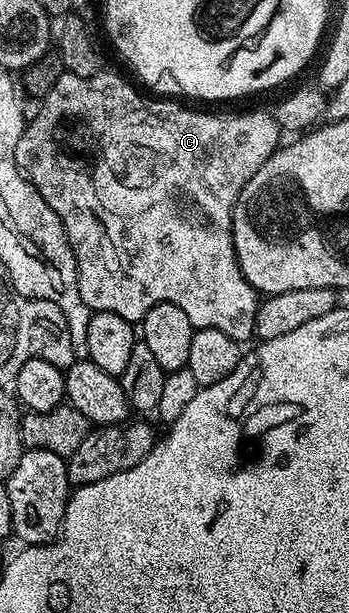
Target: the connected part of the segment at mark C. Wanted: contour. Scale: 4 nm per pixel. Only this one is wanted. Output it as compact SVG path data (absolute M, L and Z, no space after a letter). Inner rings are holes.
M65 71L58 79L58 83L54 83L51 91L39 102L40 110L36 113L36 118L29 120L24 126L24 134L22 139L18 139L18 147L16 148L16 165L21 173L31 181L32 186L39 191L42 199L46 199L46 203L60 217L60 222L64 224L64 230L68 236L68 242L72 245L72 250L76 256L76 270L78 271L78 291L82 295L82 299L86 302L89 309L101 313L102 311L110 311L114 315L122 315L122 319L133 323L143 322L146 311L150 311L150 307L154 307L158 303L165 301L166 303L174 303L178 307L182 307L182 311L186 311L186 319L190 319L193 330L198 329L217 329L226 335L230 335L230 339L247 343L254 337L254 319L256 312L260 306L261 298L256 292L256 288L244 278L240 270L240 264L236 258L234 251L234 239L232 238L232 212L236 206L238 195L242 191L242 187L246 187L246 183L250 183L250 179L254 175L254 171L258 171L258 167L262 167L262 163L266 163L266 159L270 159L270 155L275 153L281 144L282 130L275 116L271 112L268 113L199 113L196 109L187 109L184 105L179 105L176 101L155 101L152 97L143 97L130 82L124 77L119 77L116 73L108 73L109 71L101 71L95 73L92 77L79 77L73 73Z

